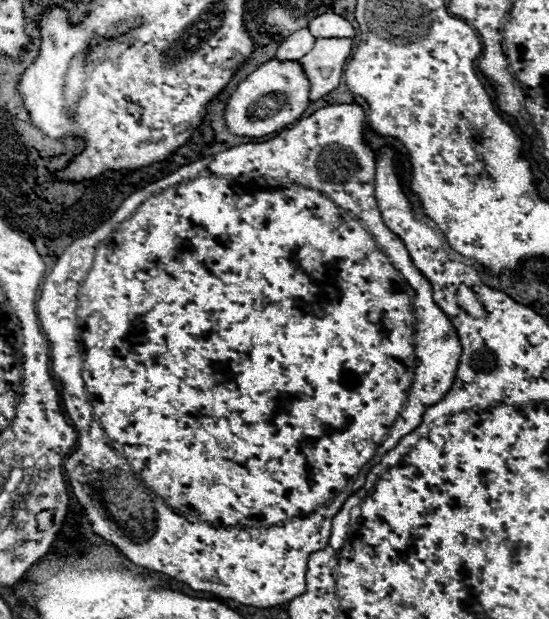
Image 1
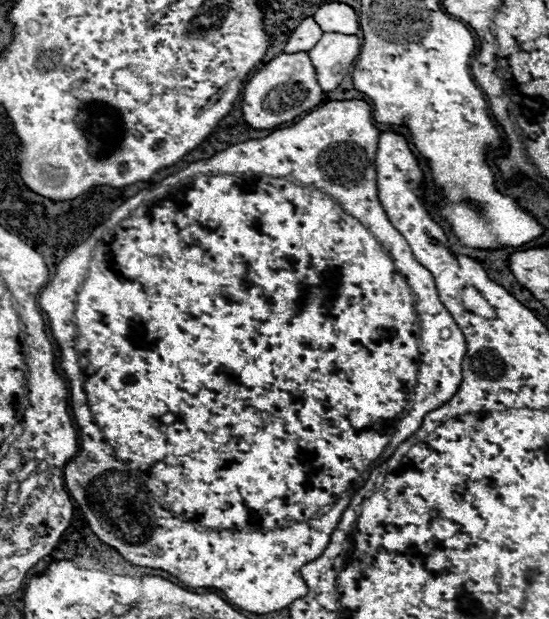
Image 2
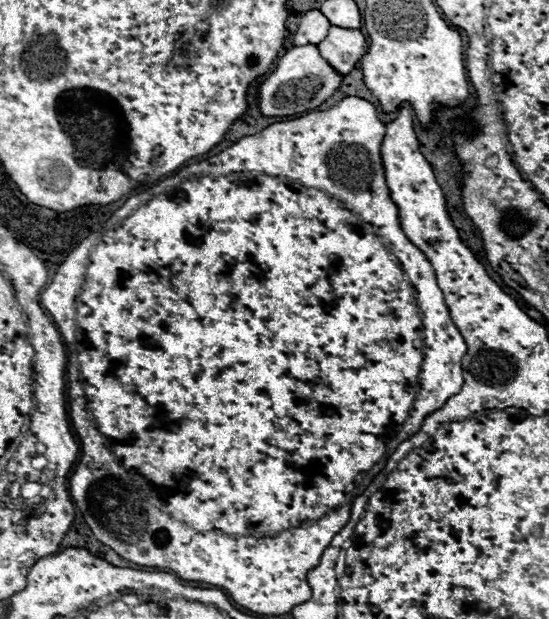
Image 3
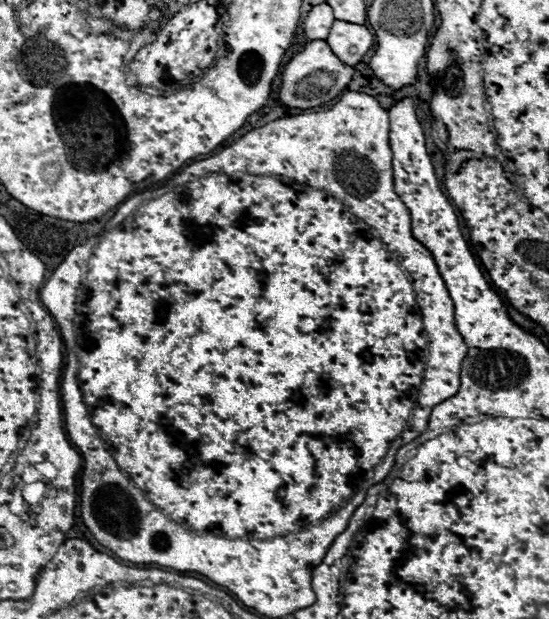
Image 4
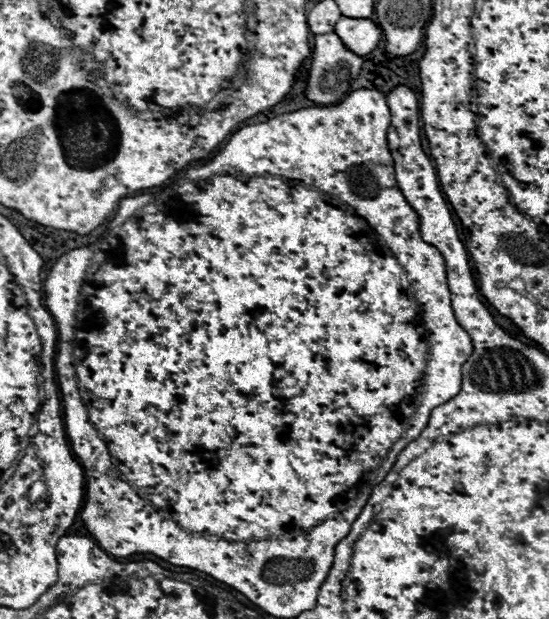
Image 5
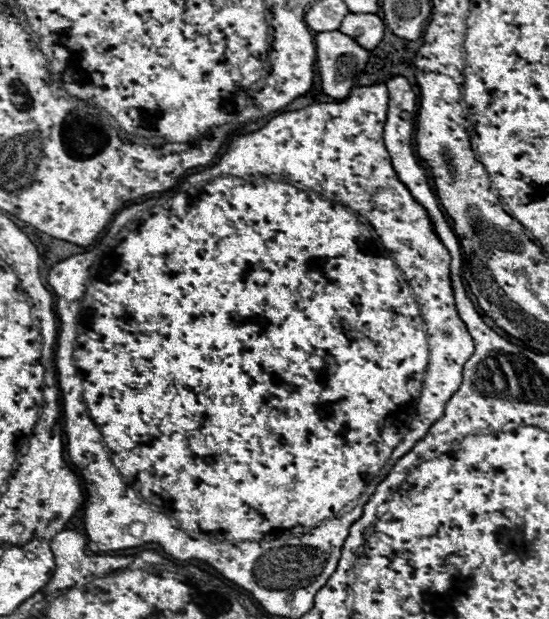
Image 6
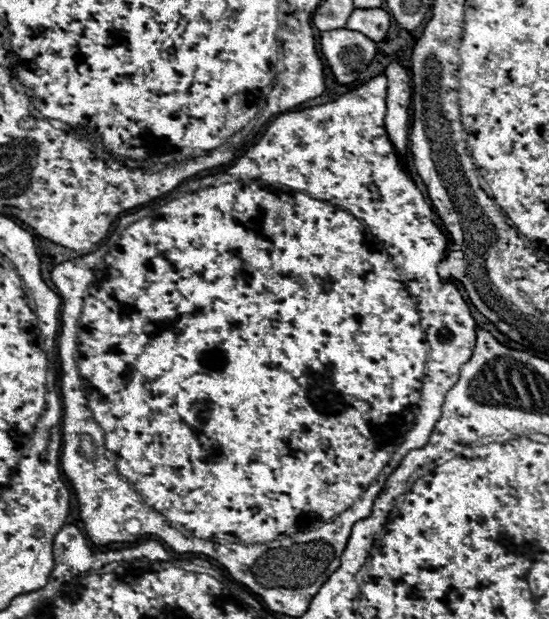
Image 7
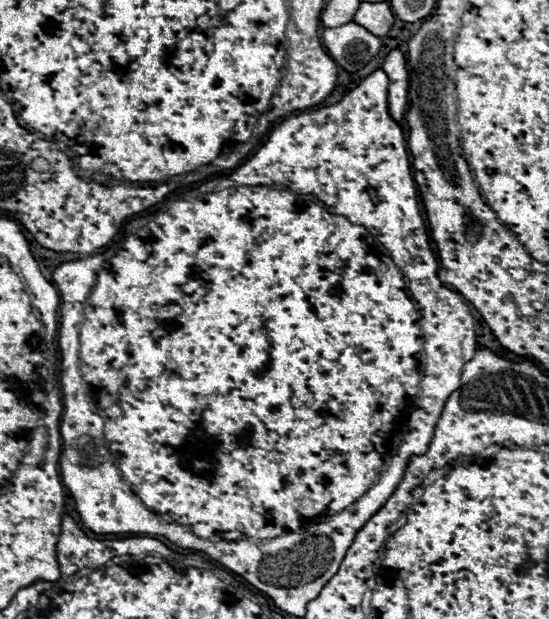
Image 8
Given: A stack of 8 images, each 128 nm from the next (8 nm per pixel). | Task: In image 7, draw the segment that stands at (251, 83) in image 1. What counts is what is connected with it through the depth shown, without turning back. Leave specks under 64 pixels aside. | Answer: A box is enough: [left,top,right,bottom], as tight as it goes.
[320,28,376,86]

